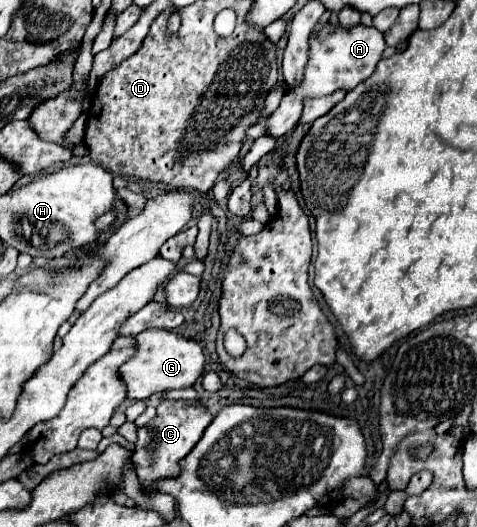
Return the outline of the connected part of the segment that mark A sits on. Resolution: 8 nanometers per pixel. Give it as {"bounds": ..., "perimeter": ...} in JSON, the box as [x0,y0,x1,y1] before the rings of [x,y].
{"bounds":[266,23,386,137],"perimeter":[[[326,23],[318,33],[310,35],[310,49],[308,49],[304,81],[296,89],[286,91],[280,107],[272,113],[272,117],[266,125],[266,133],[274,135],[274,137],[282,137],[290,129],[294,129],[294,125],[298,125],[298,121],[300,121],[306,99],[324,97],[338,89],[346,89],[346,91],[354,89],[360,81],[368,79],[374,73],[376,63],[382,59],[384,49],[386,49],[384,33],[378,31],[376,27],[366,27],[360,23],[360,25],[346,29],[342,25],[334,27],[334,25]]]}

